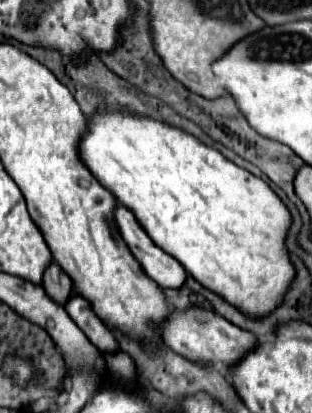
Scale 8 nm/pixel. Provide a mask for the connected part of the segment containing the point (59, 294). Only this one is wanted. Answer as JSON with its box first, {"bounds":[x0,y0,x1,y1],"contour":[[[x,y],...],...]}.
{"bounds":[43,264,73,306],"contour":[[[51,264],[43,276],[43,288],[47,296],[51,296],[51,300],[65,306],[65,300],[69,300],[71,296],[73,284],[71,284],[71,278],[57,264]]]}

